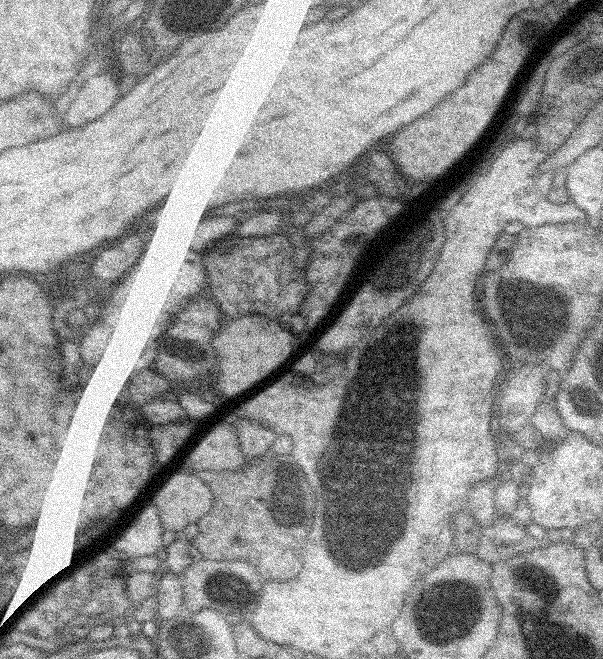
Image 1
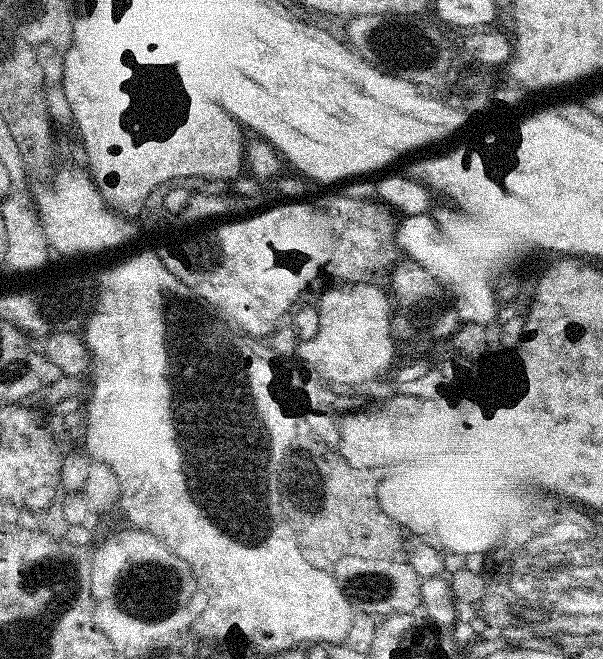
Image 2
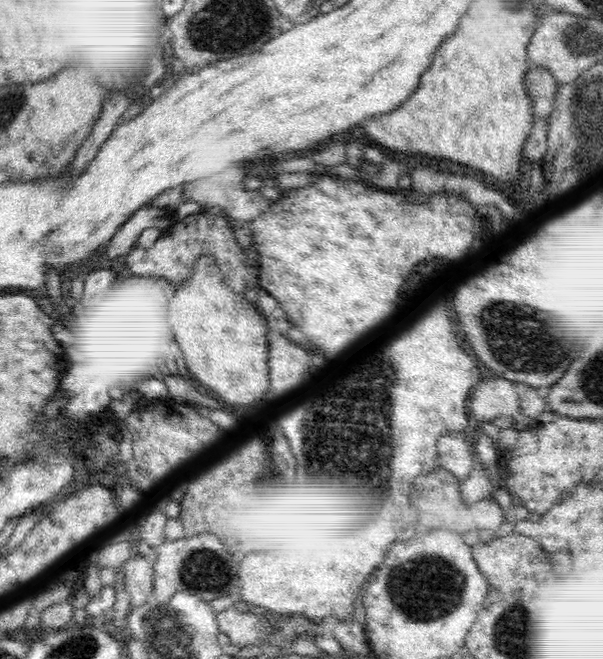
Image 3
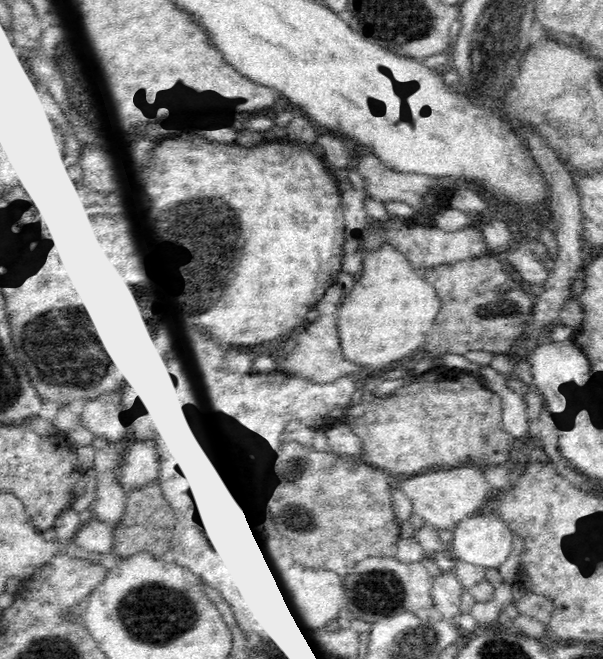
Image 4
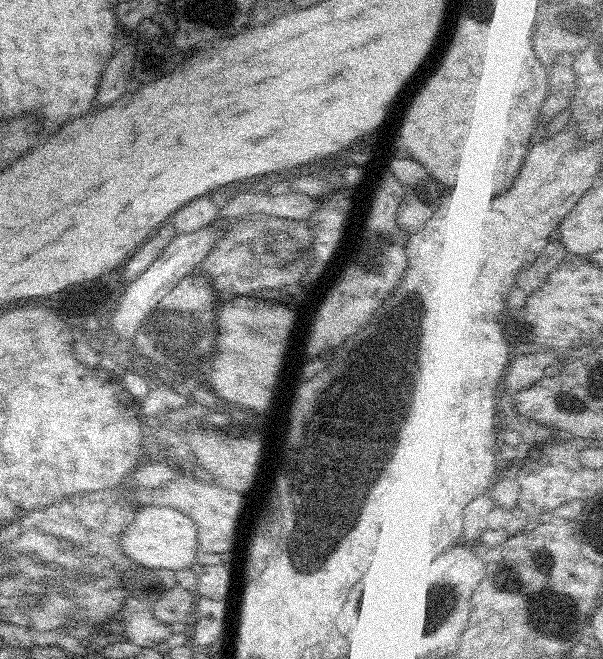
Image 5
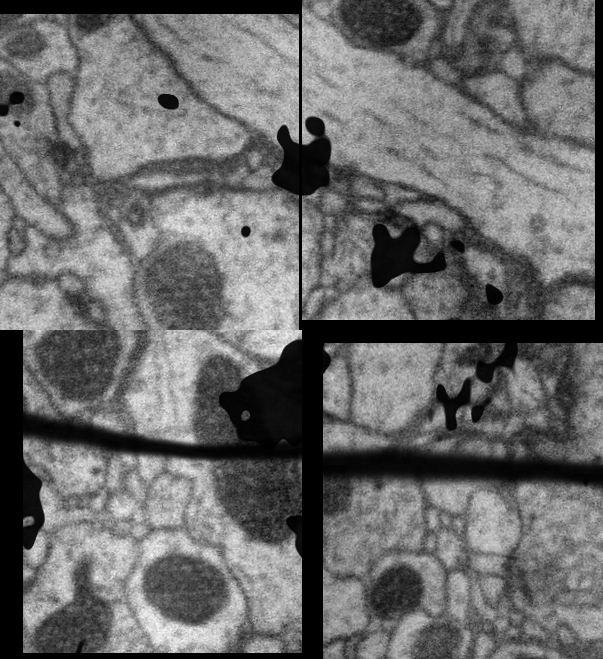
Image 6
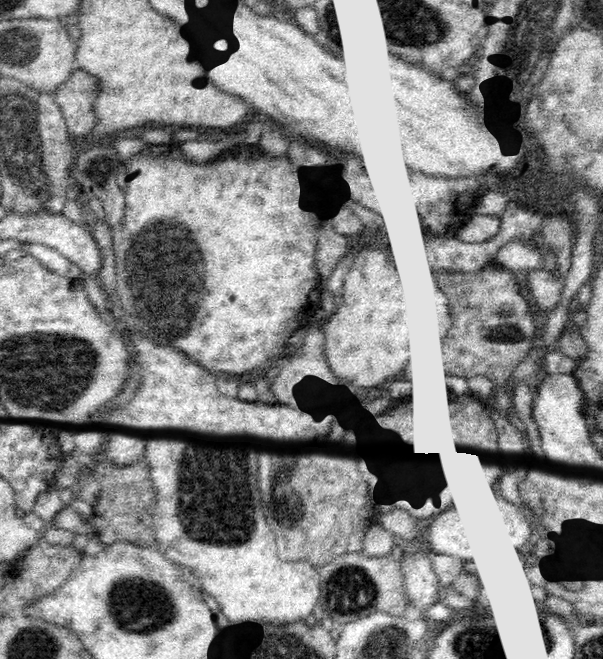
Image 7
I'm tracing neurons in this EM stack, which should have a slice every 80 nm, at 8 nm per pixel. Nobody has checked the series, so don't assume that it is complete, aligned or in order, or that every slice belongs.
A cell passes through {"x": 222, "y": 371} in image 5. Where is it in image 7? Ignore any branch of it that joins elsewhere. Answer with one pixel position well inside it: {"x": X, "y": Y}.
{"x": 374, "y": 333}

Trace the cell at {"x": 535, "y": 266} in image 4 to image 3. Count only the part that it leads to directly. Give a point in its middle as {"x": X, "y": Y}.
{"x": 97, "y": 287}

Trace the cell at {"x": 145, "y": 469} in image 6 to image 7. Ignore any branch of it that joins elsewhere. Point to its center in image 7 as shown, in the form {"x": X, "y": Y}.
{"x": 124, "y": 444}

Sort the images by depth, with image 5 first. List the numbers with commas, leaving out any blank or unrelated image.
5, 2, 1, 6, 3, 4, 7

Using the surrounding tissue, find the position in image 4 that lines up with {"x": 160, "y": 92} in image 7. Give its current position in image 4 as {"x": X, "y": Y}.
{"x": 183, "y": 74}

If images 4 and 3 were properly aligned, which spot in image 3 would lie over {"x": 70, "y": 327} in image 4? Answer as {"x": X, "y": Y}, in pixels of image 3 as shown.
{"x": 530, "y": 326}

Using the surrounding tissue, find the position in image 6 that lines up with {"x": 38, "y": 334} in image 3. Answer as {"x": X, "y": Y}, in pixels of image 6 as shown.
{"x": 593, "y": 353}

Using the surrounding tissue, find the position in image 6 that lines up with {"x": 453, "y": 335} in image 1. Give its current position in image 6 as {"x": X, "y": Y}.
{"x": 157, "y": 361}

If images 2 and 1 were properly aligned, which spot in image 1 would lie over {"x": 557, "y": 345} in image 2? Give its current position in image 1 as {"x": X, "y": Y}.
{"x": 32, "y": 372}

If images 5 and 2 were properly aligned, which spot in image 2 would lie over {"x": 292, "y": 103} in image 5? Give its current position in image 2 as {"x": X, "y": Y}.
{"x": 328, "y": 125}

